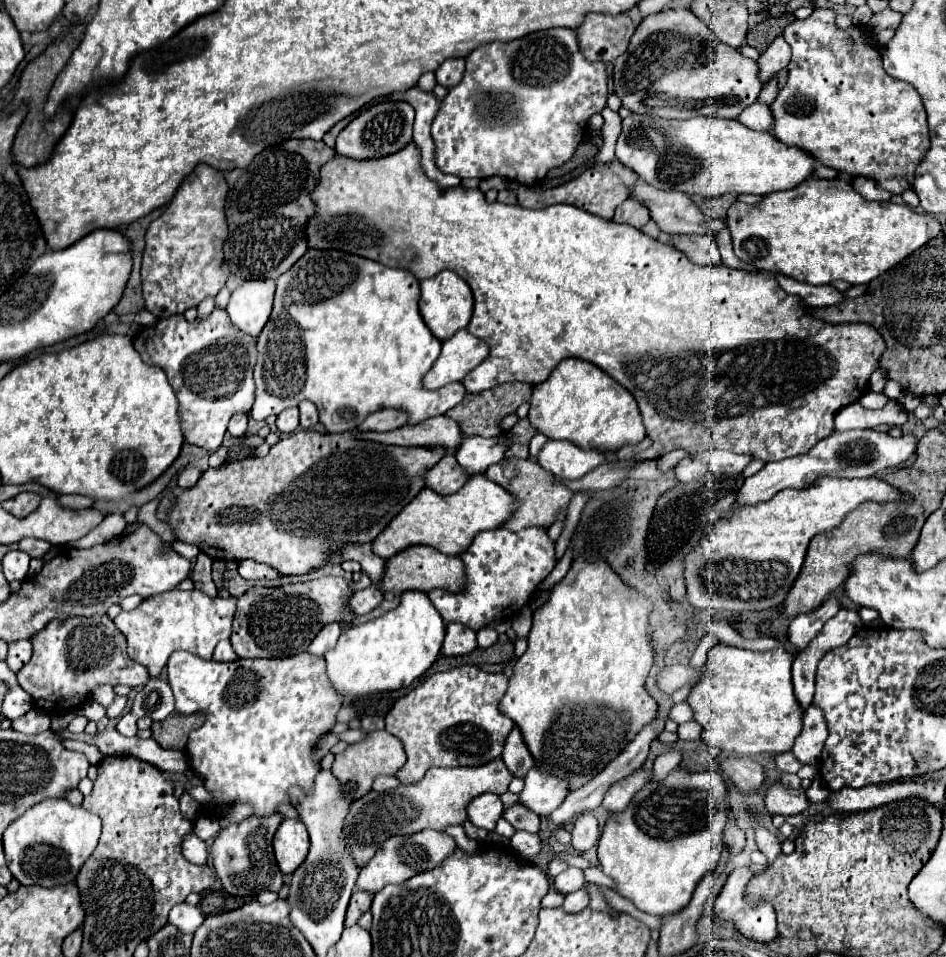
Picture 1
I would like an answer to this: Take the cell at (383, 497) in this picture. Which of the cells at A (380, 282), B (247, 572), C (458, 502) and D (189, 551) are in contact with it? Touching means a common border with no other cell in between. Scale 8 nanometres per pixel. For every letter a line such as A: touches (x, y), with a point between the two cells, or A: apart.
A: touches (340, 432)
B: touches (263, 563)
C: touches (398, 513)
D: touches (189, 543)

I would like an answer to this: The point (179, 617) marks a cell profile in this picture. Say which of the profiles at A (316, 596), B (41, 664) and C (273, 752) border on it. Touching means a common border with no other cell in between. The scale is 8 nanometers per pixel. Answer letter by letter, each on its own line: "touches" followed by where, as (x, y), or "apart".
A: touches (233, 618)
B: touches (126, 650)
C: touches (186, 651)

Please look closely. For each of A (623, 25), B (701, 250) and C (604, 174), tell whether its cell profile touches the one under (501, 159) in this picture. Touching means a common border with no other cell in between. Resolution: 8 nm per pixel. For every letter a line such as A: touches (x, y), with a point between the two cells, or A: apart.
A: touches (583, 53)
B: apart
C: touches (520, 183)

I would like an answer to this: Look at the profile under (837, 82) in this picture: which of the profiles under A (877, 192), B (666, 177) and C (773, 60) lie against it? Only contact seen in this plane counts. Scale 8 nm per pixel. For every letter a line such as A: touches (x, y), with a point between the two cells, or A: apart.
A: touches (877, 182)
B: touches (794, 145)
C: touches (790, 49)

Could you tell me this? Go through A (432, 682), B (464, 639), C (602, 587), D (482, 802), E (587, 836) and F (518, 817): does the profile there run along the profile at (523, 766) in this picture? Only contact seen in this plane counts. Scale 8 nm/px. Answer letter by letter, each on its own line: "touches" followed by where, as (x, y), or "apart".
A: touches (506, 739)
B: apart
C: touches (526, 743)
D: apart
E: apart
F: apart

